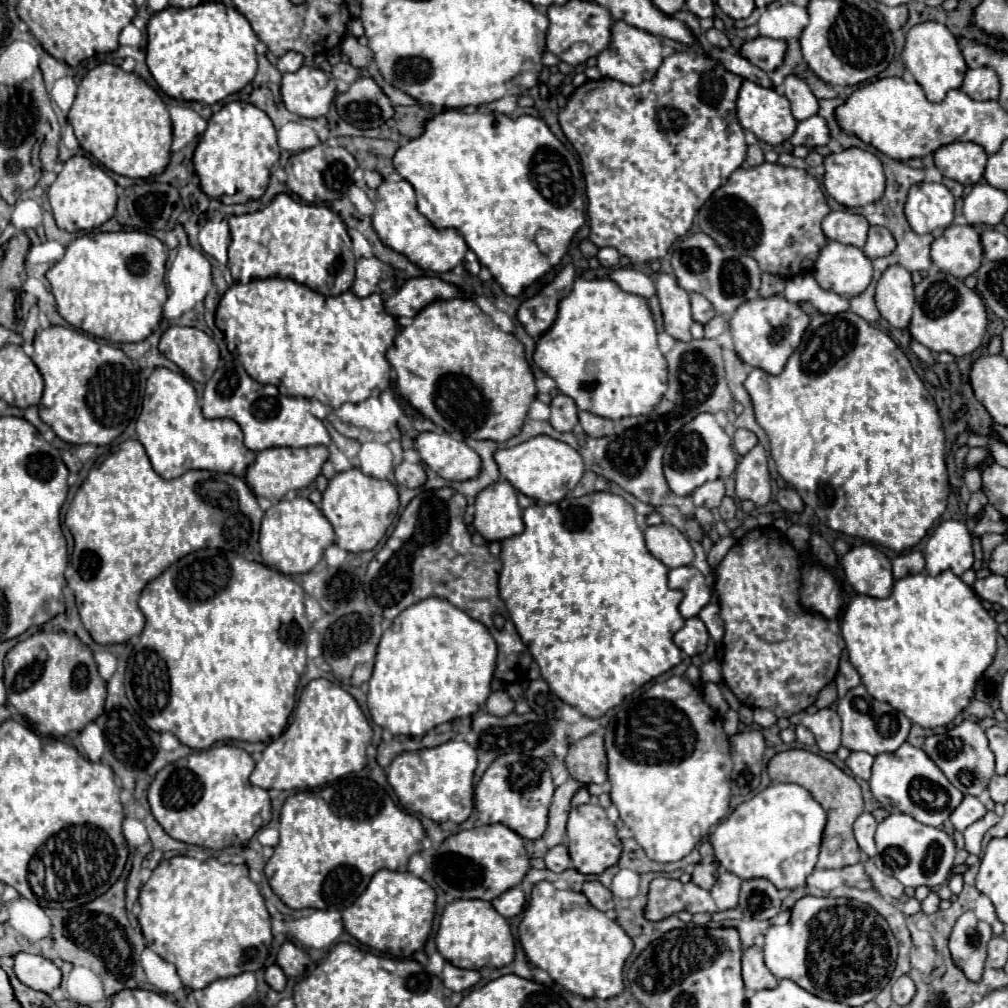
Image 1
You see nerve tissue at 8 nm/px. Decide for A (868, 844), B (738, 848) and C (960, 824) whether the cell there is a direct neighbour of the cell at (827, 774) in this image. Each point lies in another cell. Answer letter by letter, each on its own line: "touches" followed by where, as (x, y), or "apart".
A: touches (855, 837)
B: touches (818, 802)
C: apart

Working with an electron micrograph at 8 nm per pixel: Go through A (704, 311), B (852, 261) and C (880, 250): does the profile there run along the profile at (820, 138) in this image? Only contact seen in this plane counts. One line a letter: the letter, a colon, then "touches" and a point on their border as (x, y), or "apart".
A: apart
B: apart
C: apart

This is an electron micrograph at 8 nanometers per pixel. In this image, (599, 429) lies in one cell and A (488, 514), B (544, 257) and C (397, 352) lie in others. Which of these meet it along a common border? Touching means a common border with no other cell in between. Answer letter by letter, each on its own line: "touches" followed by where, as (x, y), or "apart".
A: apart
B: apart
C: apart

